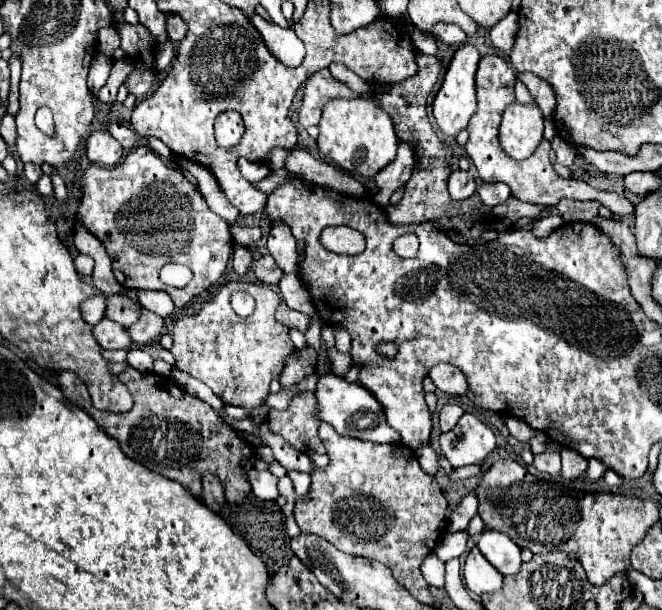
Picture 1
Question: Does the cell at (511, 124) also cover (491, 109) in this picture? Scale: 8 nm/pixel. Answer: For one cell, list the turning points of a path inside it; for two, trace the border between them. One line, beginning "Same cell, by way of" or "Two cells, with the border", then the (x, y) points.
Two cells, with the border (515, 101), (506, 107), (501, 118), (498, 139), (504, 151), (514, 159), (526, 160), (534, 154), (534, 151), (536, 151), (543, 139)

